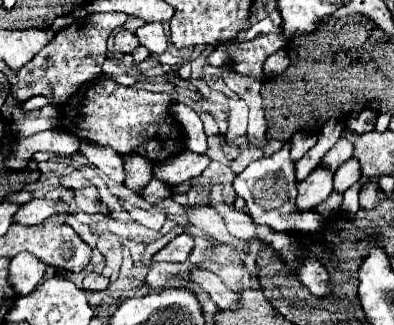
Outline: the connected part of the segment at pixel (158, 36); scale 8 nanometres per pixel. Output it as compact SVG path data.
M147 23L147 25L139 27L135 31L135 35L137 35L139 43L155 55L159 55L167 49L167 39L165 39L165 31L163 31L161 23Z

